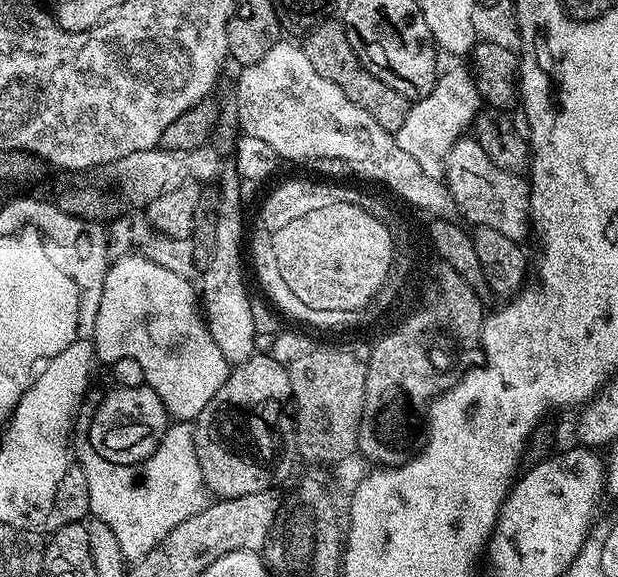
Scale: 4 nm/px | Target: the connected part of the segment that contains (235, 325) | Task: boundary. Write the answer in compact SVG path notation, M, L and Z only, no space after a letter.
M224 174L221 179L221 198L217 206L216 243L213 245L211 259L202 268L203 291L201 287L201 310L207 320L207 328L217 341L217 349L225 353L229 365L243 363L256 354L256 331L253 325L250 303L252 292L247 292L247 283L243 280L243 257L245 261L245 229L243 233L243 207L239 204L240 180L234 174Z

